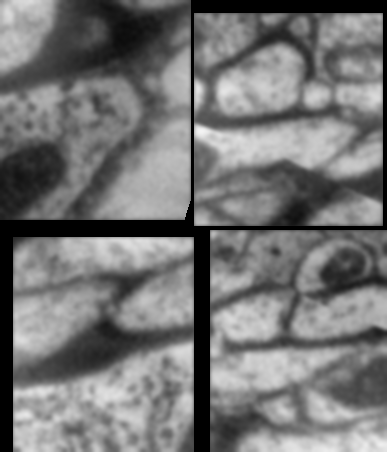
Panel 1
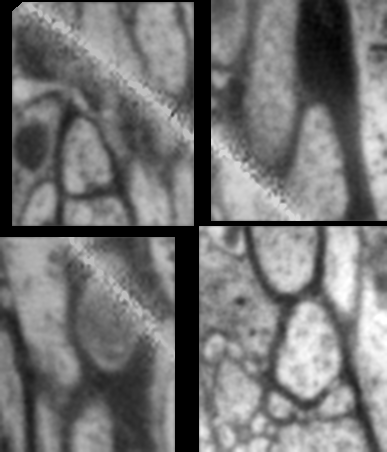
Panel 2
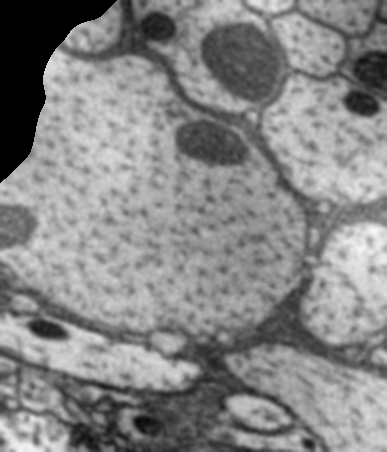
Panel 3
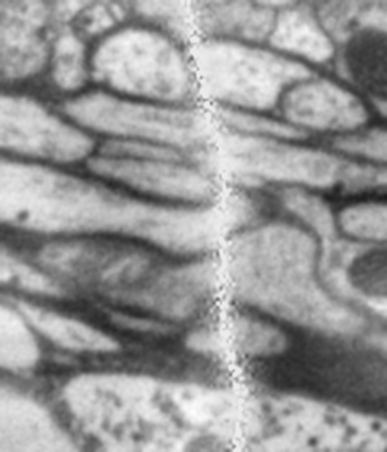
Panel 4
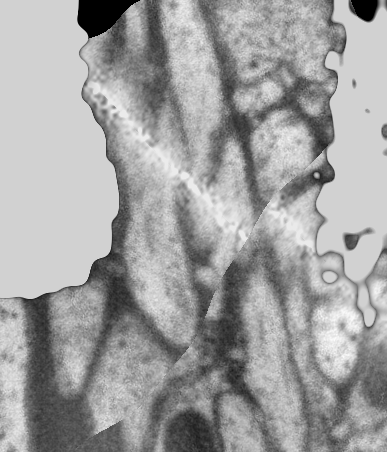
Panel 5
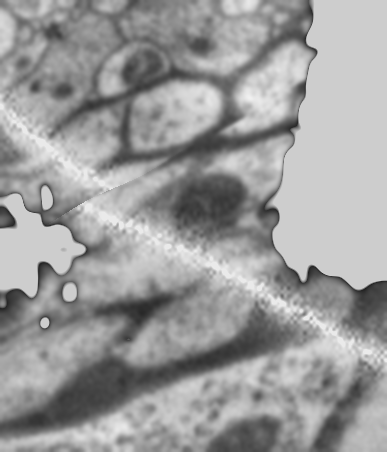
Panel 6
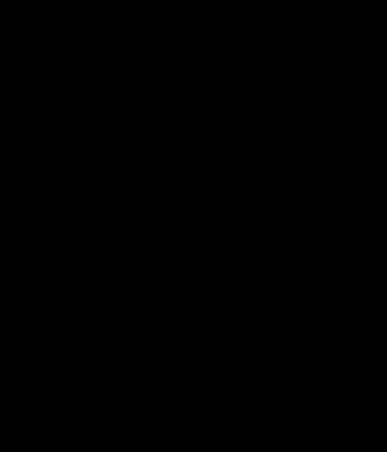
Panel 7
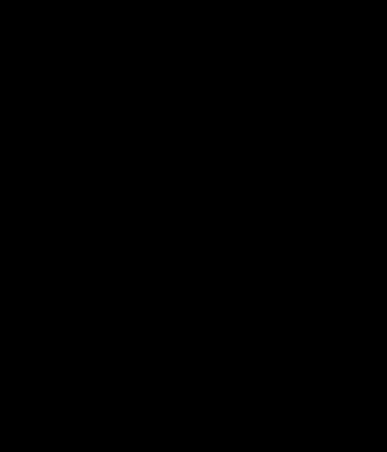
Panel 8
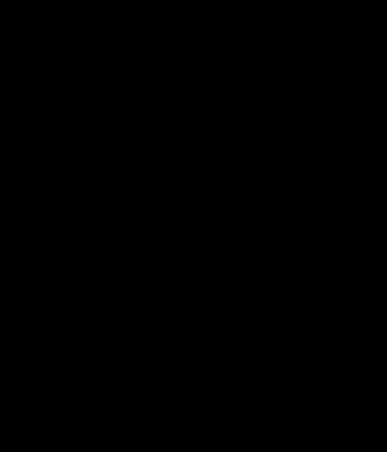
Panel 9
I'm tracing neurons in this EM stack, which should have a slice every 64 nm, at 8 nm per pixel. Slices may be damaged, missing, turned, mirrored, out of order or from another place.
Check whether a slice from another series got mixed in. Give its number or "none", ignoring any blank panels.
3

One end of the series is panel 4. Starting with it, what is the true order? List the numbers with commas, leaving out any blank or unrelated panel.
4, 5, 2, 6, 1

